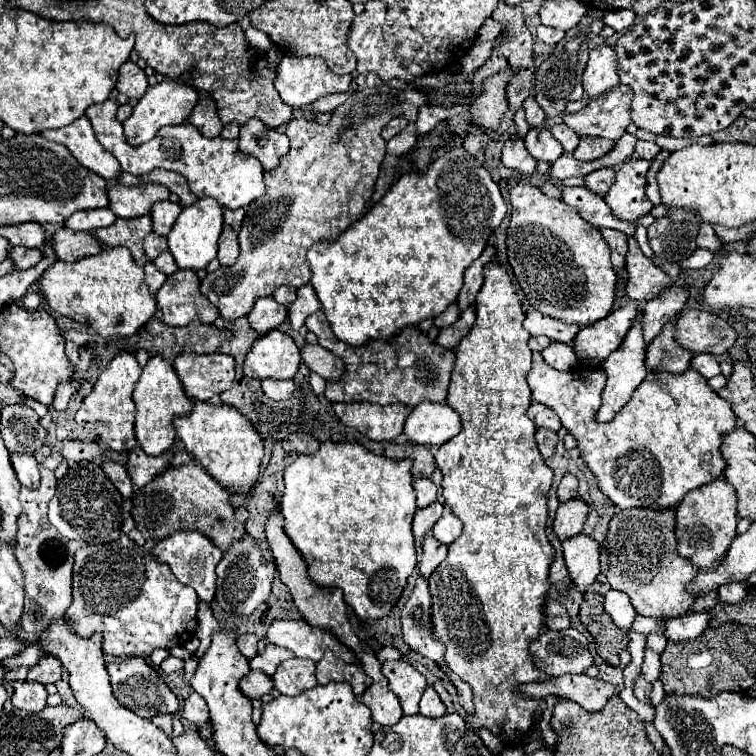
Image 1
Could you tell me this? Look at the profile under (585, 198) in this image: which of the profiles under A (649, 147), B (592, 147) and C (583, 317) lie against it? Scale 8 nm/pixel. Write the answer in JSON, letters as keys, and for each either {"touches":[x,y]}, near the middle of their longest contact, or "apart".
{"A":"apart","B":"apart","C":{"touches":[578,213]}}

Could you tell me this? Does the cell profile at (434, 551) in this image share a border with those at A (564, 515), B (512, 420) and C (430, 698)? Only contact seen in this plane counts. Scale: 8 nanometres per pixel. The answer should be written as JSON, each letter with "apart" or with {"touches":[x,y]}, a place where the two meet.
{"A":"apart","B":{"touches":[440,563]},"C":"apart"}

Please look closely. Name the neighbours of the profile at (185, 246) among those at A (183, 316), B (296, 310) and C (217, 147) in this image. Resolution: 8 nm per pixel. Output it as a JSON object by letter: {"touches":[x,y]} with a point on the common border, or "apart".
{"A":{"touches":[187,269]},"B":"apart","C":{"touches":[212,198]}}

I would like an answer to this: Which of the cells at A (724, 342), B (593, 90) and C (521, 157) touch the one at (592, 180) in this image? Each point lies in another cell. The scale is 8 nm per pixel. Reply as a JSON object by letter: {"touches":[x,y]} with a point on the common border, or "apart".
{"A":"apart","B":"apart","C":"apart"}

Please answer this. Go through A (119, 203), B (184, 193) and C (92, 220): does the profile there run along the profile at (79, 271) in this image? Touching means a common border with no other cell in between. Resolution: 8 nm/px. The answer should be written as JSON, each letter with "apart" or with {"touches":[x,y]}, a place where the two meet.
{"A":"apart","B":"apart","C":"apart"}

